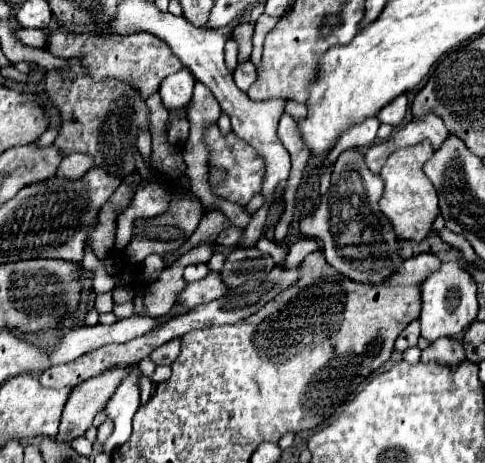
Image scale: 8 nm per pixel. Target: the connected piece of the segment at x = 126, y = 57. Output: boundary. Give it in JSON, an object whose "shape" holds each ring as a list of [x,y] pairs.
{"shape":[[[55,29],[49,33],[49,51],[61,59],[81,59],[81,67],[89,71],[91,79],[105,79],[105,77],[117,77],[131,87],[137,87],[139,95],[147,99],[151,93],[159,89],[159,83],[183,69],[181,61],[169,51],[167,43],[161,43],[161,39],[149,35],[149,33],[131,33],[125,37],[97,37],[97,35],[71,35],[65,29]]]}

